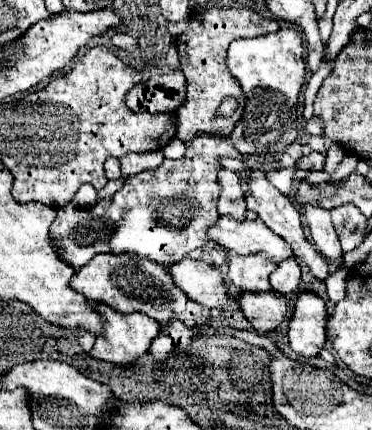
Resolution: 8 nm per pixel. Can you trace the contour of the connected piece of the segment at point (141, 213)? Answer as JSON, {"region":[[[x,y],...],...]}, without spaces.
{"region":[[[199,135],[187,145],[187,153],[183,159],[177,159],[177,161],[165,159],[157,169],[147,169],[147,171],[127,177],[121,191],[97,201],[91,209],[89,207],[79,209],[71,203],[59,207],[57,219],[51,225],[51,237],[55,239],[55,243],[61,251],[61,257],[77,269],[99,253],[137,253],[145,259],[165,263],[165,261],[169,261],[167,259],[169,255],[173,257],[173,253],[179,251],[179,241],[177,241],[177,249],[175,249],[173,239],[179,239],[183,235],[187,235],[187,255],[193,249],[205,247],[211,241],[207,235],[207,229],[213,227],[213,223],[219,219],[217,199],[221,195],[221,185],[217,179],[217,171],[221,169],[219,159],[223,159],[223,157],[233,157],[233,159],[245,161],[245,155],[241,155],[229,139]]]}

